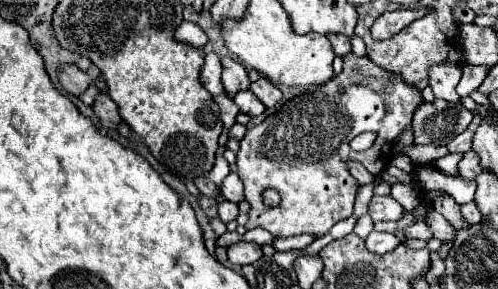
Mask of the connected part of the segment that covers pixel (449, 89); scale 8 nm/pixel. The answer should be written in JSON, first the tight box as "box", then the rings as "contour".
{"box":[429,64,461,102],"contour":[[[437,64],[429,72],[429,86],[435,98],[447,100],[447,102],[461,102],[461,96],[455,90],[459,80],[461,80],[461,66]]]}

